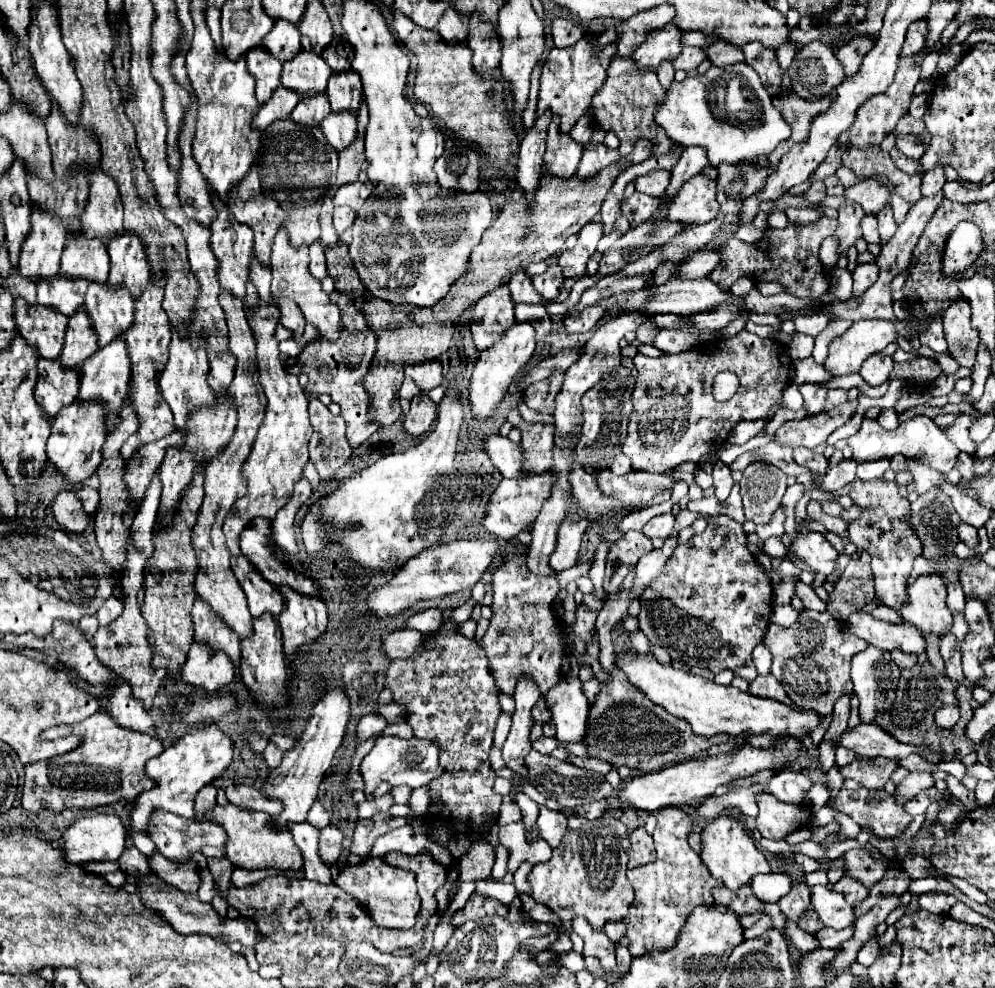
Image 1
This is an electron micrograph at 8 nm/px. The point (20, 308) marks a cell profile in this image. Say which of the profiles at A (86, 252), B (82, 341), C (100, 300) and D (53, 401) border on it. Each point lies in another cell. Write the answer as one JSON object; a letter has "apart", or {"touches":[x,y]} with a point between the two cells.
{"A":"apart","B":{"touches":[63,339]},"C":"apart","D":{"touches":[47,360]}}

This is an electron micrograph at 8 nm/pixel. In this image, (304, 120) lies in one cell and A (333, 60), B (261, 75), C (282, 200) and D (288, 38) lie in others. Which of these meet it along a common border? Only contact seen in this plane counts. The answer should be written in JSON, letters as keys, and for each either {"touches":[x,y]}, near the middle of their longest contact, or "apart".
{"A":"apart","B":"apart","C":{"touches":[301,126]},"D":"apart"}

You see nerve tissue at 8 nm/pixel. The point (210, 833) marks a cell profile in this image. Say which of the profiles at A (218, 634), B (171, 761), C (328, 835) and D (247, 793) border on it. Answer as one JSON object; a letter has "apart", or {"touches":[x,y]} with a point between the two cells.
{"A":"apart","B":{"touches":[166,811]},"C":"apart","D":"apart"}

